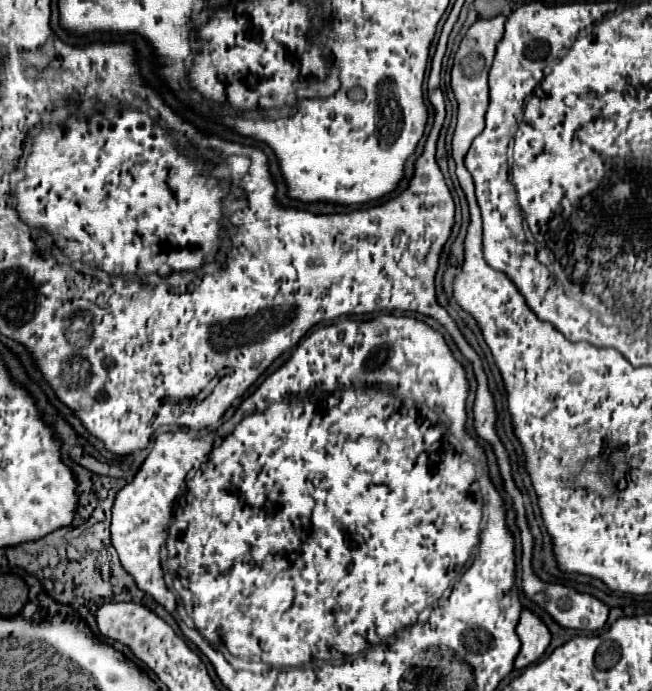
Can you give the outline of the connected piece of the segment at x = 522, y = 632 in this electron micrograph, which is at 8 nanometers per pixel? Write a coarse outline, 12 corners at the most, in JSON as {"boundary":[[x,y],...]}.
{"boundary":[[522,611],[518,637],[522,649],[514,661],[524,669],[538,661],[552,639],[546,623]]}

